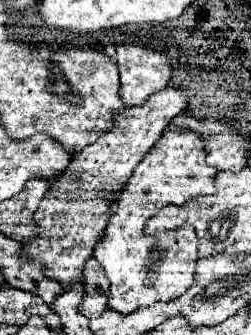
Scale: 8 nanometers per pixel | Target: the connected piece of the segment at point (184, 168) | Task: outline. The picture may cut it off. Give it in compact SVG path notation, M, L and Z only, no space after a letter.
M167 127L161 135L161 139L153 145L153 149L143 157L143 161L135 167L133 175L129 177L125 189L119 195L119 201L113 209L113 215L109 219L109 225L105 229L105 235L101 241L97 241L93 255L101 263L107 279L109 279L109 301L107 309L117 311L117 313L133 313L139 307L149 307L157 301L171 301L183 295L191 285L193 285L193 275L195 275L195 263L197 263L197 247L199 239L193 231L191 225L181 225L179 229L165 231L159 235L145 235L143 229L147 221L153 217L166 205L183 205L187 199L195 195L213 195L217 193L215 189L215 179L217 179L217 169L205 163L207 151L205 151L205 141L203 137L197 137L195 131L191 129L177 129L177 127Z

